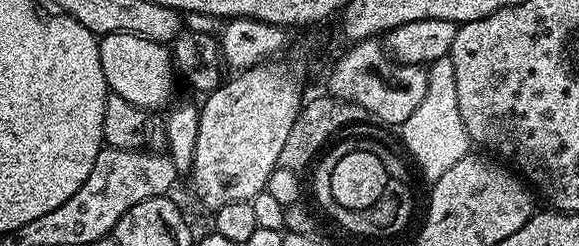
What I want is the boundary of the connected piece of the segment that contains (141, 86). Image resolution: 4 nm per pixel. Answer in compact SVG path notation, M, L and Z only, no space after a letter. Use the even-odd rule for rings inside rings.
M118 31L115 35L105 35L99 39L99 52L101 69L105 69L105 81L114 94L125 97L125 101L133 101L133 105L148 109L166 108L172 102L177 68L172 52L164 44Z

